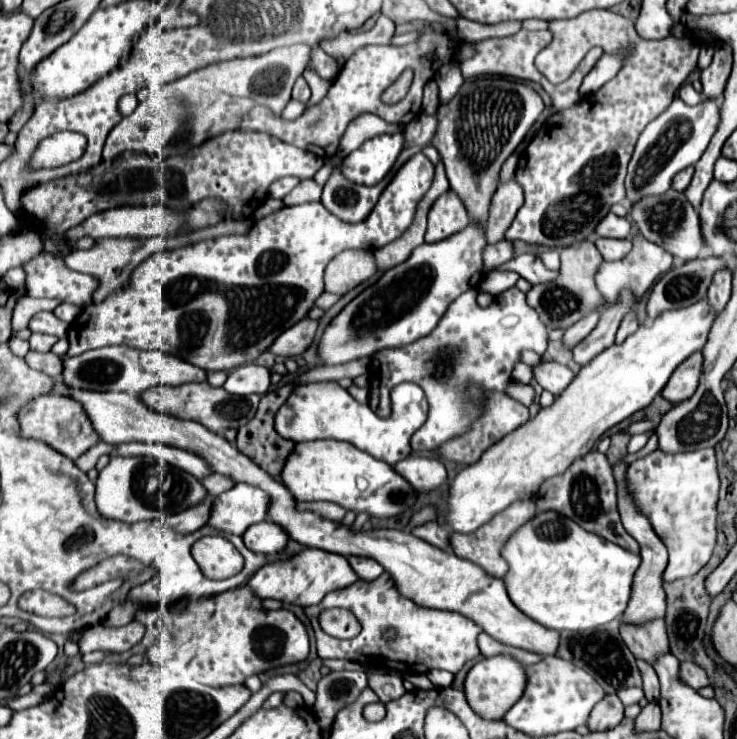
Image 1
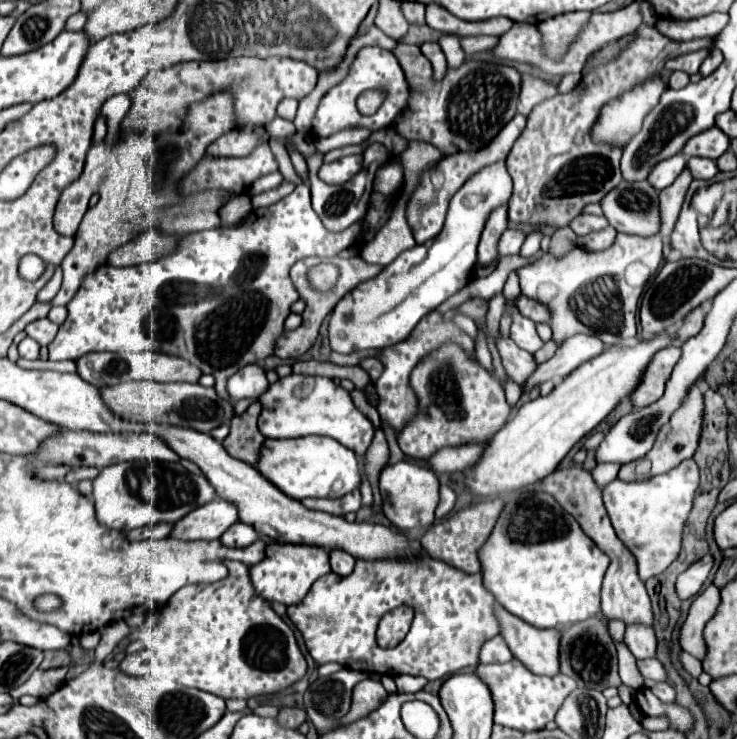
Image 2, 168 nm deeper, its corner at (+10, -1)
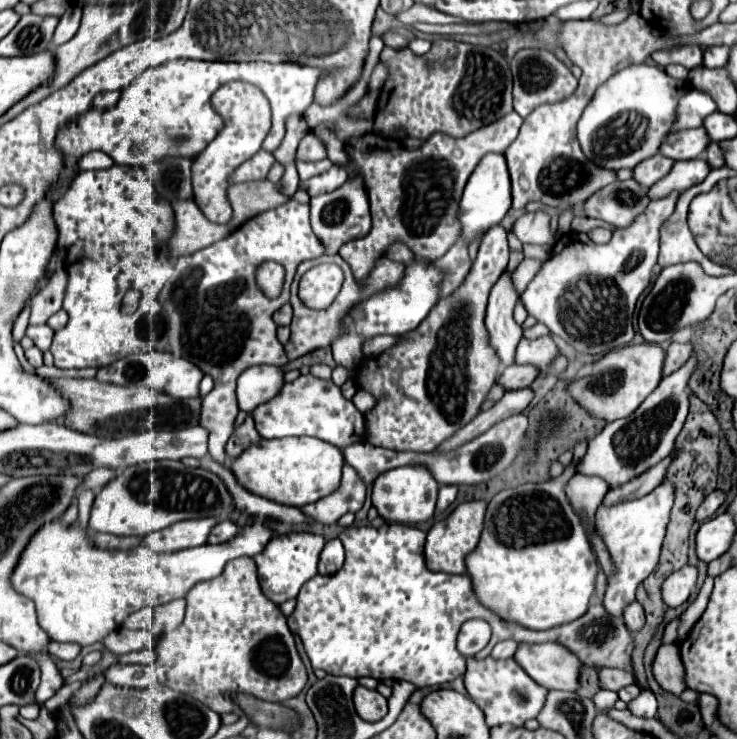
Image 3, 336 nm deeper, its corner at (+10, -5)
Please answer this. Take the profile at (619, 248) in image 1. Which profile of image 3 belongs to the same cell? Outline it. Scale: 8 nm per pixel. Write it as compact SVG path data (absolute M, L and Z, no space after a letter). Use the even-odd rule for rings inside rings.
M594 228L594 230L588 232L588 236L590 236L592 242L596 242L596 244L606 244L606 242L612 238L612 230L608 230L608 228Z

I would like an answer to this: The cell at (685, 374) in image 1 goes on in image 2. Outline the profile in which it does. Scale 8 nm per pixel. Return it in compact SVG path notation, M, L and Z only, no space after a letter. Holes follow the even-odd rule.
M668 346L668 348L660 350L660 354L656 354L648 374L644 374L644 382L640 382L640 390L636 390L636 394L632 394L634 408L650 406L662 398L662 394L666 390L666 382L670 380L670 374L672 374L674 366L678 364L680 356L682 356L680 346Z

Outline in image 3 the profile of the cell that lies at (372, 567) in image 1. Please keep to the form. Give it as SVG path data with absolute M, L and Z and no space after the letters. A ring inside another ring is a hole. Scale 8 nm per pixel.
M338 538L326 542L322 554L320 554L320 562L318 562L318 574L334 574L342 568L344 564L344 546Z

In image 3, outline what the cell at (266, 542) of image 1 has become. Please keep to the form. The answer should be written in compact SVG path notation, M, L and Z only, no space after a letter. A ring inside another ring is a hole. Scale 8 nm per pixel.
M224 520L224 522L218 522L218 524L210 530L208 542L210 542L210 544L222 544L222 542L232 540L236 534L238 534L238 526L236 526L234 522L230 522L230 520Z

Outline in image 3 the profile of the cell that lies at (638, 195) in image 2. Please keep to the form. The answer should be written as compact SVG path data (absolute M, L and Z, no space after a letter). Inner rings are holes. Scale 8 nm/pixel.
M636 180L612 182L592 194L592 198L582 204L582 210L588 218L598 218L616 228L624 228L648 206L650 200L646 192L648 190Z

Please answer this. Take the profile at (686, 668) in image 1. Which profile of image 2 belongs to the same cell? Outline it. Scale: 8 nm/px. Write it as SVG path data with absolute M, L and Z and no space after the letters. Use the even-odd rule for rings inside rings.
M638 660L638 670L642 672L644 678L656 680L656 682L666 682L666 668L658 660L644 660L644 662Z

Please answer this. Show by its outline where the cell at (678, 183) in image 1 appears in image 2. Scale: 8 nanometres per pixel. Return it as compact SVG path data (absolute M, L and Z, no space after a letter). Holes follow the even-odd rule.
M678 154L676 158L670 158L668 162L660 162L660 166L656 166L656 170L652 170L652 176L648 176L648 182L652 182L652 186L656 186L656 190L664 190L678 178L678 174L684 168L686 168L686 158L682 154Z

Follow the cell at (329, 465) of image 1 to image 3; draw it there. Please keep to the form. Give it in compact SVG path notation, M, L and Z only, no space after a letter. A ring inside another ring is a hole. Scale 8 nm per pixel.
M280 438L280 440L260 440L250 450L244 450L230 464L232 474L248 492L270 498L278 504L302 508L304 504L312 504L328 494L332 494L340 486L344 456L342 450L322 442L318 438Z

